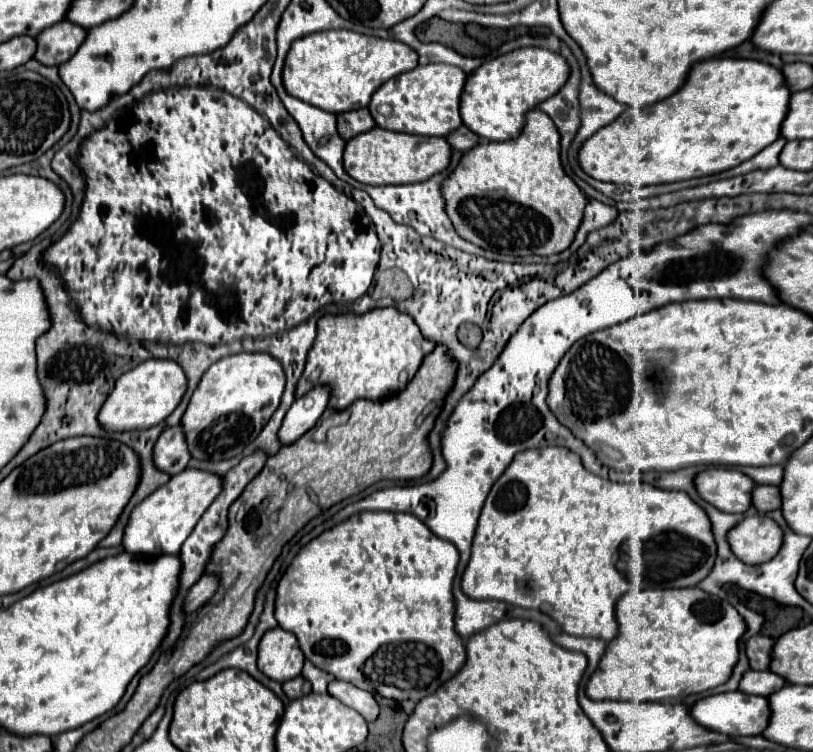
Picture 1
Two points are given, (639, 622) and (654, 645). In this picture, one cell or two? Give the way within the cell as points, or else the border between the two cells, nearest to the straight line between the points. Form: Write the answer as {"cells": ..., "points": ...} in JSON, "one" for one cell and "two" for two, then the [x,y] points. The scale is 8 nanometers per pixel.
{"cells":"one","points":[[637,632],[654,637]]}

